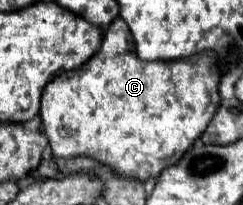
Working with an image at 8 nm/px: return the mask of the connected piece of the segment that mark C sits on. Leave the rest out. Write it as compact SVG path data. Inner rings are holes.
M115 18L103 34L99 52L89 58L85 66L63 72L55 76L49 86L45 86L39 116L43 134L47 136L55 158L87 156L113 168L113 172L125 180L147 182L149 178L157 178L167 166L177 164L193 142L205 132L219 104L219 70L213 66L213 54L203 52L173 62L143 62L133 50L135 44L127 24L121 18Z

